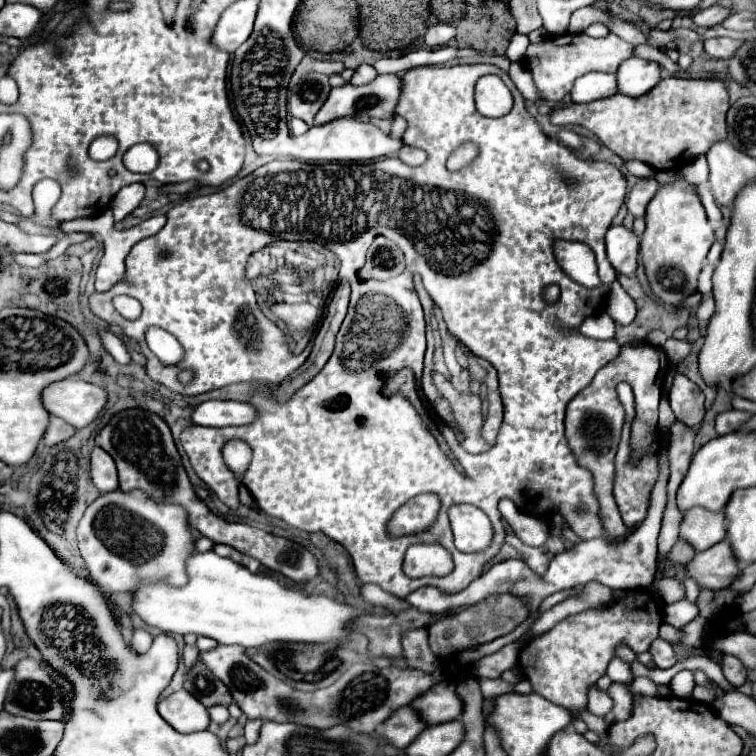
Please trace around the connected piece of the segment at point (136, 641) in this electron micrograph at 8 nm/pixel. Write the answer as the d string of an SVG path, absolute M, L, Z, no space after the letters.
M134 631L132 639L130 639L130 647L136 649L138 655L146 653L150 649L150 645L152 645L152 635L150 633L146 633L146 631Z

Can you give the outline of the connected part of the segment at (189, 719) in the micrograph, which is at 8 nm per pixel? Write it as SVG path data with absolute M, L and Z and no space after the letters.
M180 689L166 699L158 701L158 713L178 731L178 733L194 733L204 731L210 723L208 709L192 697L186 689Z

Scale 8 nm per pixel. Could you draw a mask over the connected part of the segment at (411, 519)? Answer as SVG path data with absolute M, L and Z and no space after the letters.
M422 493L406 501L388 523L392 535L408 535L408 533L422 533L430 529L436 521L440 509L440 501L434 493Z

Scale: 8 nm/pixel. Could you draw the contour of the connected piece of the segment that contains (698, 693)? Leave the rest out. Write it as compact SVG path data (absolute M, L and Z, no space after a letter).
M696 685L696 687L694 687L692 699L700 701L700 703L712 703L714 697L716 697L716 691L714 691L712 685Z

